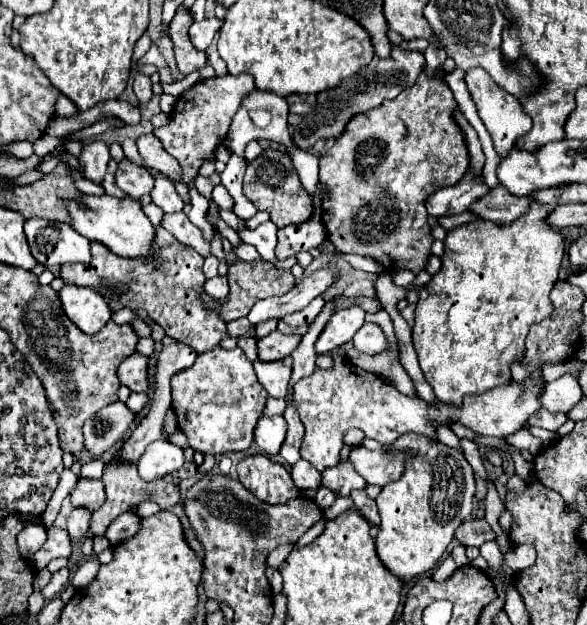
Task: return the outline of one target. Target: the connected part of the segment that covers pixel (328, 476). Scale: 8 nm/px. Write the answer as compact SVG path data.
M344 460L338 466L326 468L322 472L322 486L334 490L338 496L348 496L356 488L366 488L366 482L354 470L352 462L350 460Z

